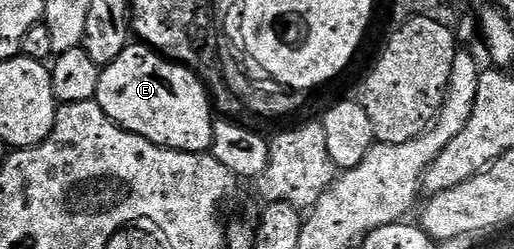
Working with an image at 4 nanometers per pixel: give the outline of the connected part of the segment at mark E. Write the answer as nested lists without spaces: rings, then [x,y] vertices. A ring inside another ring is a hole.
[[[128,44],[124,53],[113,59],[113,63],[102,66],[95,92],[95,101],[101,111],[105,111],[105,115],[109,115],[109,119],[125,131],[141,135],[154,145],[176,149],[182,153],[208,152],[213,143],[216,118],[211,117],[211,101],[207,98],[206,87],[194,77],[196,74],[186,65],[160,55],[155,49],[153,51],[135,44]]]

